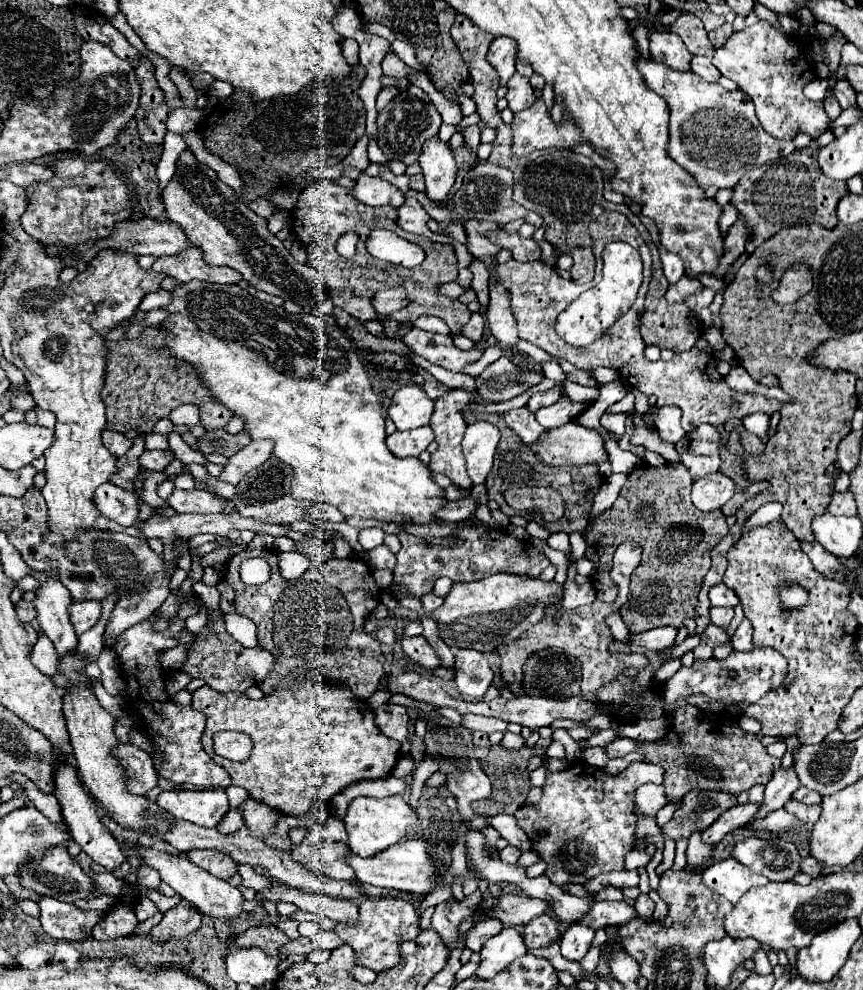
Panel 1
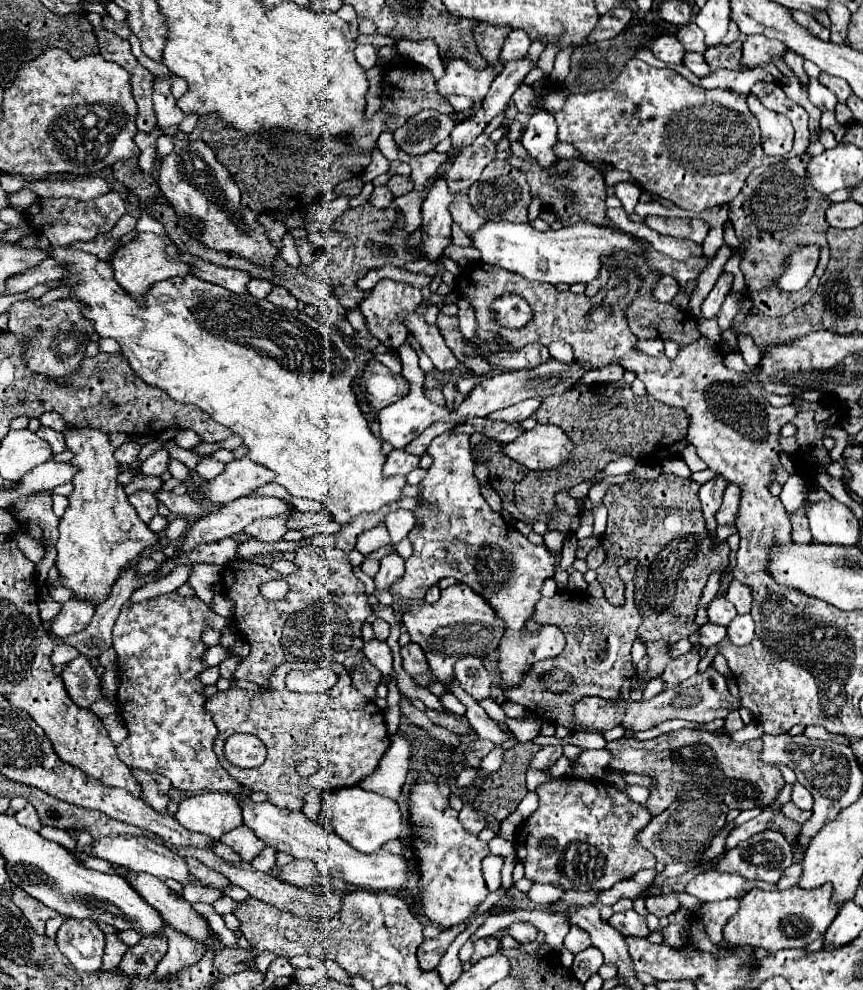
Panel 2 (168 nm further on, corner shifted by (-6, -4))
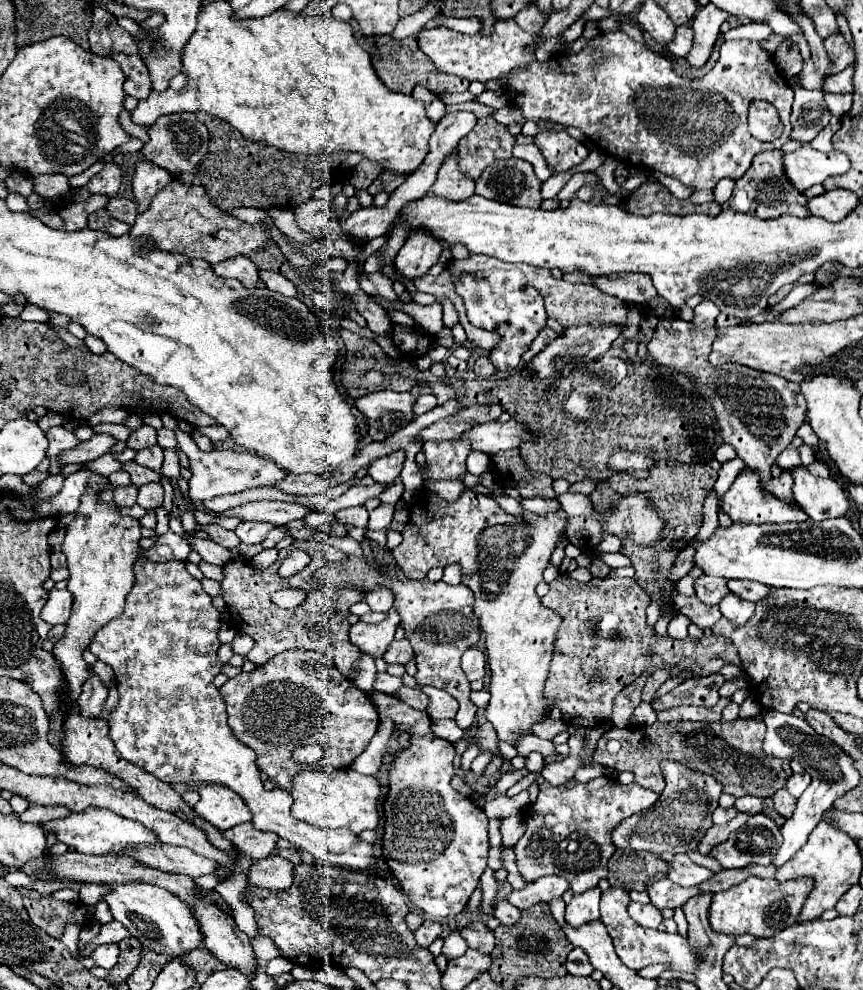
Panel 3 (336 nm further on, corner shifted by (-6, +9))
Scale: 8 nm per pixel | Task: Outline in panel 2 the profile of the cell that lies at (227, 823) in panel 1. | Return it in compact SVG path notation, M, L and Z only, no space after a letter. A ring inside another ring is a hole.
M240 825L236 827L232 833L226 833L220 837L220 841L228 847L232 847L240 857L242 861L252 861L266 845L246 827L246 825Z

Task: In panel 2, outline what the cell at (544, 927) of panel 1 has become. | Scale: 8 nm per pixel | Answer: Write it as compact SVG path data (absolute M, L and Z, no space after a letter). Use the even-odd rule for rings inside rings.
M524 921L512 923L512 925L508 927L508 931L510 931L510 935L512 935L516 941L520 941L520 943L532 943L532 941L536 941L536 937L538 937L538 929L536 929L532 923L524 923Z

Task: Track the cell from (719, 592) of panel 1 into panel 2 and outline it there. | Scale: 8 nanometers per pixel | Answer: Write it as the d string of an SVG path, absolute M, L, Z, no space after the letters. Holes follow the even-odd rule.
M734 579L734 581L730 583L728 593L726 593L726 599L728 599L730 603L734 603L734 607L736 607L736 611L738 611L740 615L750 613L752 593L750 593L750 589L748 589L746 585L742 585L740 581L736 581L736 579Z

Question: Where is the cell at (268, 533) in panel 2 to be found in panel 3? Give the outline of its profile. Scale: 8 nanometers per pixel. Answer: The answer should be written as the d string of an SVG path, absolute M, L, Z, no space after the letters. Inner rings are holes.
M240 522L236 528L236 536L244 544L262 544L266 534L272 530L272 524L258 524L258 522Z

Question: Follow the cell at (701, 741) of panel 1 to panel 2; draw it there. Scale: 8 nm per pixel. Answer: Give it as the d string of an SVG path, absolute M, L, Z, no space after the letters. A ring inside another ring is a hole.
M678 729L678 731L664 733L664 735L650 739L650 741L618 739L618 741L610 741L606 747L612 751L612 761L608 767L620 769L624 773L642 773L642 775L650 775L656 779L656 785L650 787L650 799L646 803L646 807L652 815L660 815L662 811L666 811L684 789L702 789L702 791L714 793L714 795L722 797L722 801L730 809L742 811L742 809L752 809L754 805L768 807L776 799L780 789L784 787L782 773L774 765L760 763L760 739L752 739L752 741L738 745L726 733L716 735L716 733L706 733L706 731Z

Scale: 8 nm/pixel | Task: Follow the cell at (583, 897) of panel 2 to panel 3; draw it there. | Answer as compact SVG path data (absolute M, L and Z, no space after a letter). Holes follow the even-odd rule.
M544 876L532 884L526 884L522 890L512 890L506 900L516 908L530 908L538 902L550 902L552 898L560 898L570 886L562 876Z

